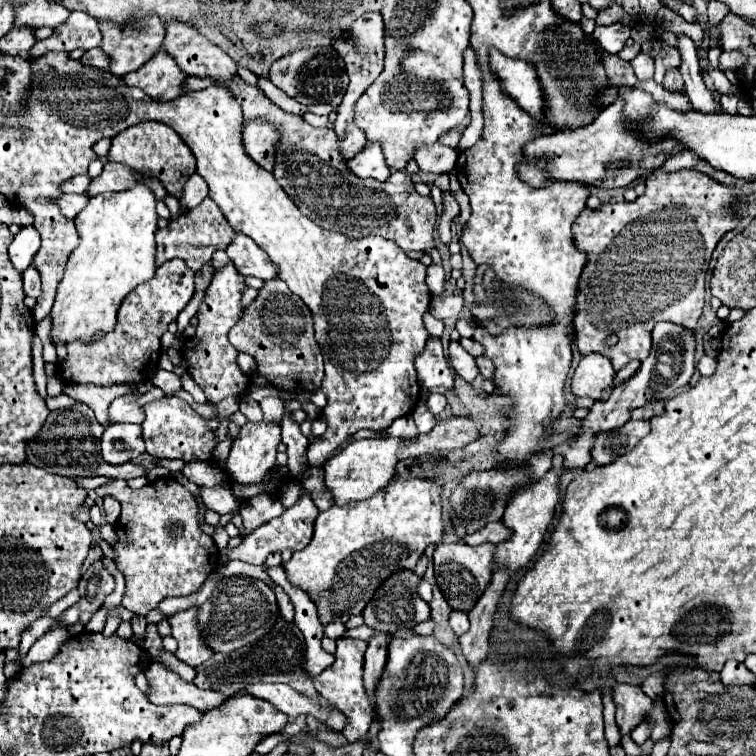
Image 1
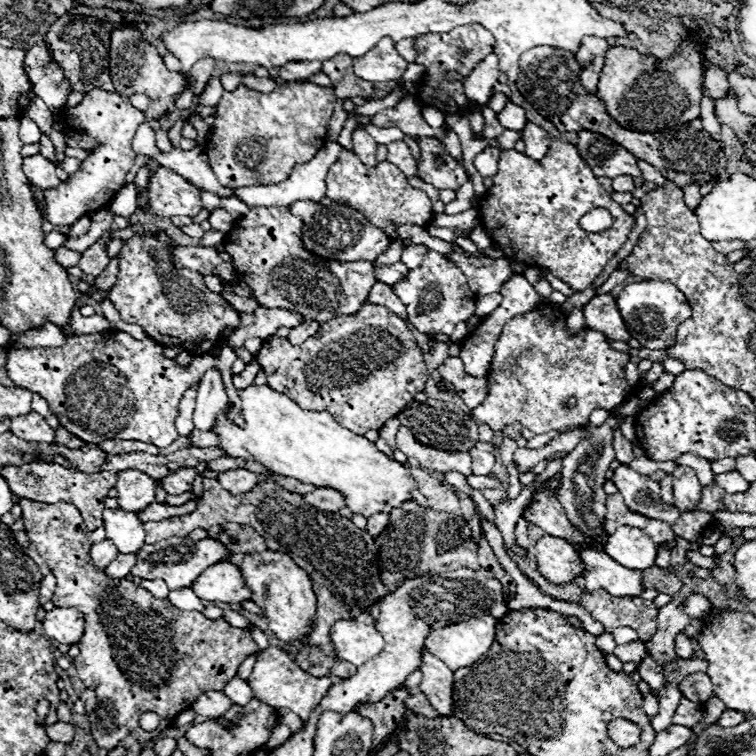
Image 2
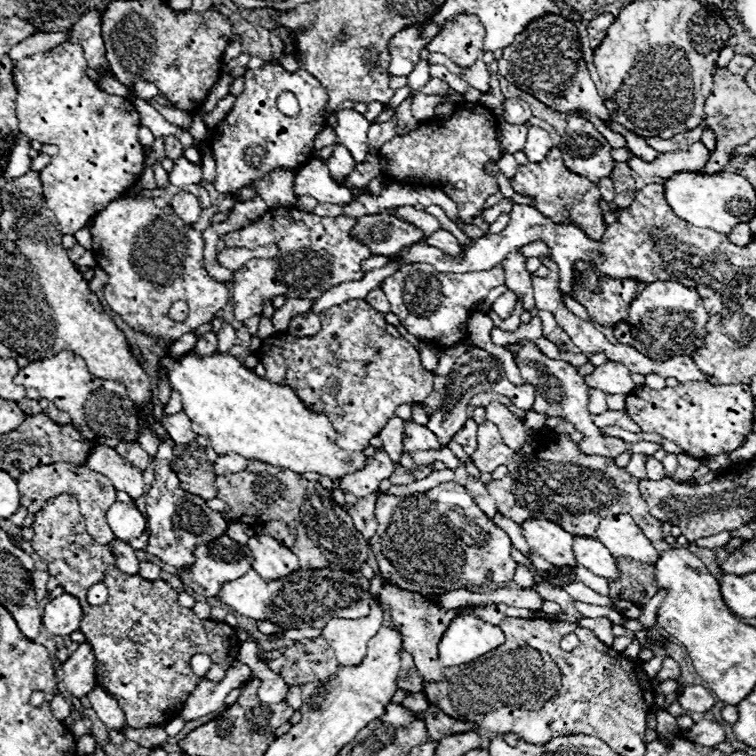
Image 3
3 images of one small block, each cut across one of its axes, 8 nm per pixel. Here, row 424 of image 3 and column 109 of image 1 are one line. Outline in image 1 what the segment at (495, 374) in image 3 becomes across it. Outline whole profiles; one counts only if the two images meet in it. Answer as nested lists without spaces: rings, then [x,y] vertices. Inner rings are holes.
[[[114,424],[104,430],[102,456],[108,464],[124,464],[144,454],[142,428],[138,424]]]

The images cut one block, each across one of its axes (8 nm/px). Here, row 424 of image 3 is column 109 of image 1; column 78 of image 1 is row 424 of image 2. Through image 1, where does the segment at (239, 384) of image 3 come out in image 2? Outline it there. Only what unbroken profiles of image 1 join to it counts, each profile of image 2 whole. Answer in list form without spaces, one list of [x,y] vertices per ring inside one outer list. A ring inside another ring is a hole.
[[[248,386],[244,390],[238,390],[240,402],[242,402],[242,418],[244,426],[236,426],[228,420],[228,410],[230,402],[226,404],[224,410],[218,412],[218,418],[212,426],[212,432],[218,434],[220,444],[216,446],[230,458],[252,458],[272,472],[284,474],[288,478],[296,478],[306,484],[314,486],[324,486],[324,488],[334,488],[344,494],[346,506],[362,516],[372,516],[376,512],[390,512],[392,508],[400,506],[406,500],[412,500],[410,492],[416,488],[416,480],[410,474],[410,468],[390,460],[384,452],[380,452],[372,442],[368,442],[364,436],[358,436],[338,424],[328,412],[312,412],[312,410],[302,410],[294,400],[290,400],[286,394],[274,392],[270,386]]]

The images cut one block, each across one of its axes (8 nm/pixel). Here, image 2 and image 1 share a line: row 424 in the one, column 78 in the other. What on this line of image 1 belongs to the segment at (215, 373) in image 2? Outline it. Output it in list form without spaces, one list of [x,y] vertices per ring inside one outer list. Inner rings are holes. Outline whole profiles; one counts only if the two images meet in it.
[[[62,194],[54,202],[60,206],[60,212],[66,214],[66,218],[76,218],[76,214],[88,204],[88,198],[84,194]]]

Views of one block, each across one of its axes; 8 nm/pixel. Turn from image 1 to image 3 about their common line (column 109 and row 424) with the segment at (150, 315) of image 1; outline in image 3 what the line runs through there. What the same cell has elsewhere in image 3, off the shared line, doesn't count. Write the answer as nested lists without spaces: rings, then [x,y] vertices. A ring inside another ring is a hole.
[[[364,300],[332,306],[320,314],[320,320],[322,330],[316,336],[296,338],[274,332],[262,340],[256,358],[266,368],[266,380],[294,388],[308,408],[330,418],[344,450],[364,450],[370,438],[394,418],[398,406],[430,396],[432,372],[422,366],[418,350]]]

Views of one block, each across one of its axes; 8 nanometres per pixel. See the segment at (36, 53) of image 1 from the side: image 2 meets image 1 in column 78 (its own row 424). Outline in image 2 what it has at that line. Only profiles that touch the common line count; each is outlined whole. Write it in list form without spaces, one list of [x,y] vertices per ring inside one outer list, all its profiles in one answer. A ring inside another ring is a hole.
[[[30,412],[18,418],[12,418],[10,432],[18,438],[32,442],[54,442],[54,430],[46,424],[46,420],[38,412]]]

